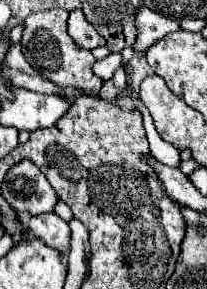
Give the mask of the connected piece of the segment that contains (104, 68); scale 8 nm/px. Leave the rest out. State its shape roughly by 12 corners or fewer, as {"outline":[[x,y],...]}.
{"outline":[[121,53],[109,57],[93,65],[97,77],[103,81],[113,77],[121,65]]}

